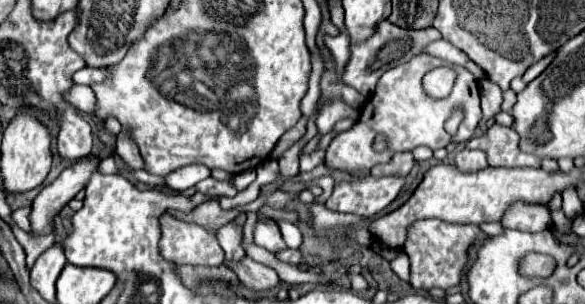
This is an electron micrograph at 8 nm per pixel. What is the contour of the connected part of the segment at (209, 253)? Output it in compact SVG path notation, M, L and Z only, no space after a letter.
M162 213L160 217L162 237L160 253L166 261L188 263L188 265L222 265L224 251L218 245L216 233L204 229L198 223L184 221L172 213Z

